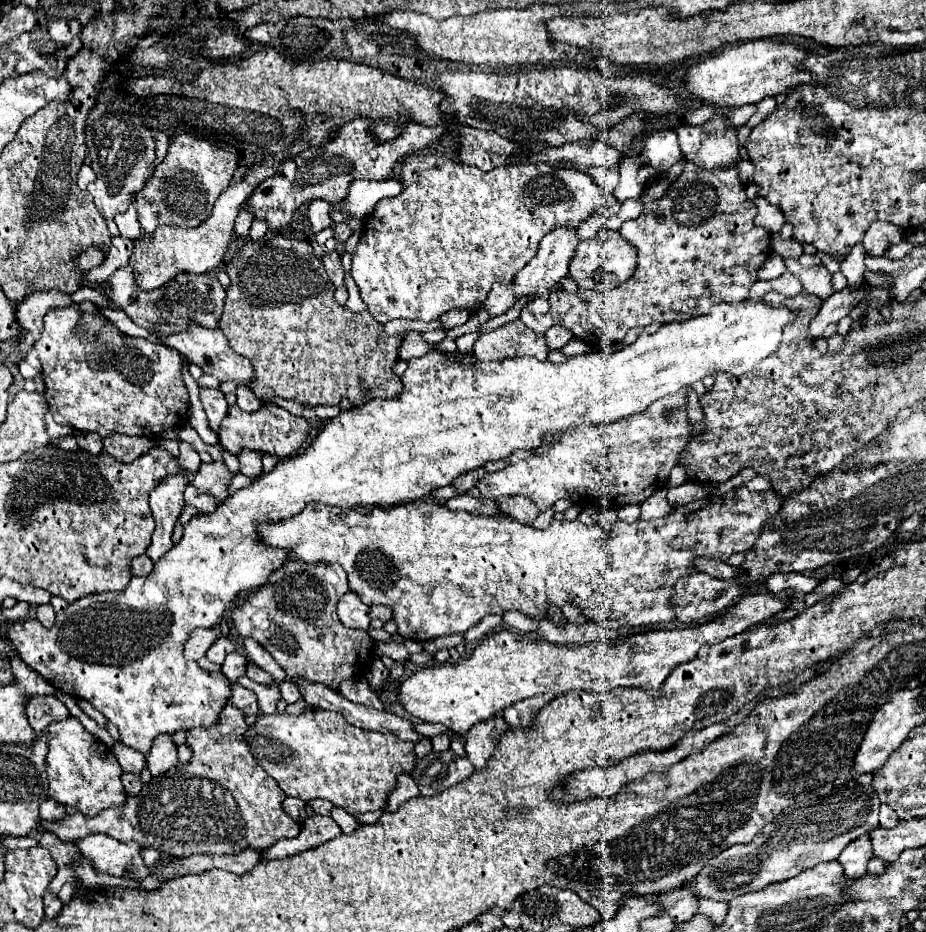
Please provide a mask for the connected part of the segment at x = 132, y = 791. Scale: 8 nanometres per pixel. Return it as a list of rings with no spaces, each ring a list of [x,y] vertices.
[[[122,774],[122,784],[128,796],[136,796],[142,790],[142,782],[138,774]]]

